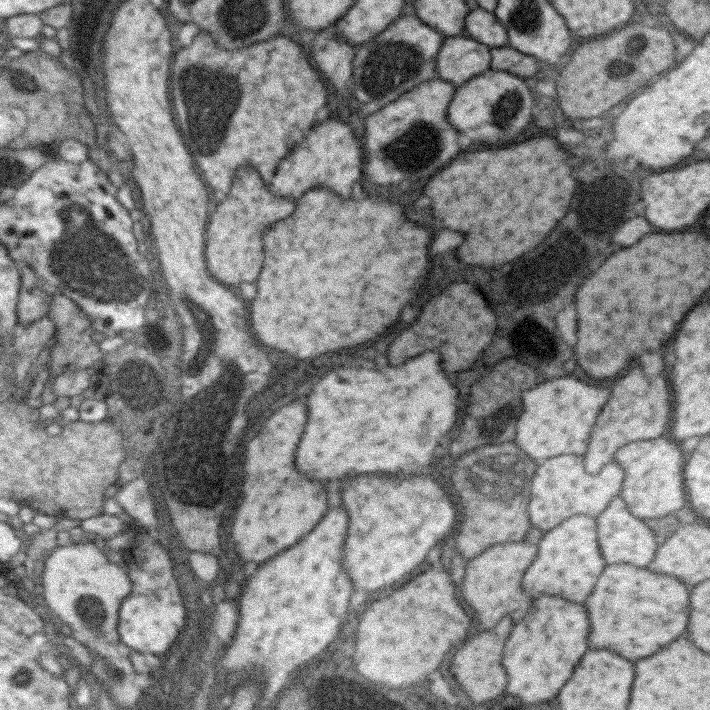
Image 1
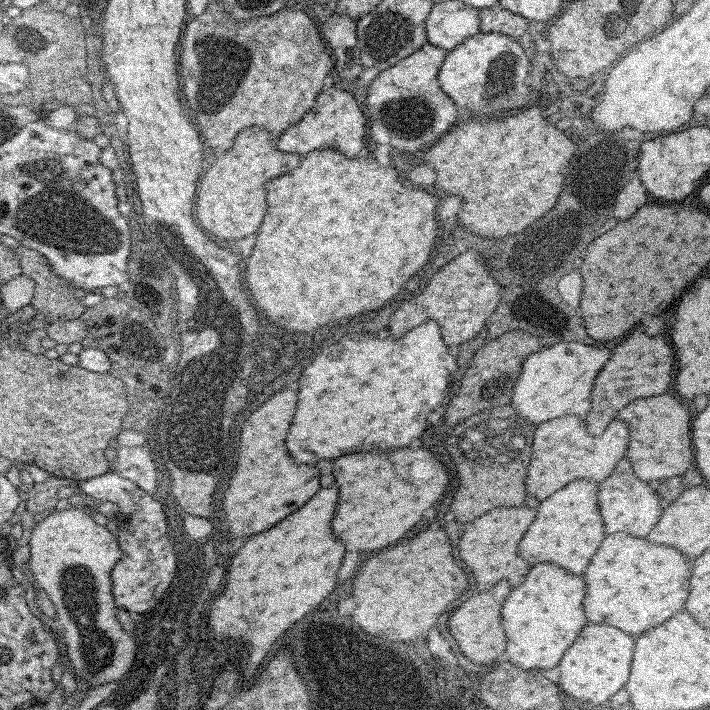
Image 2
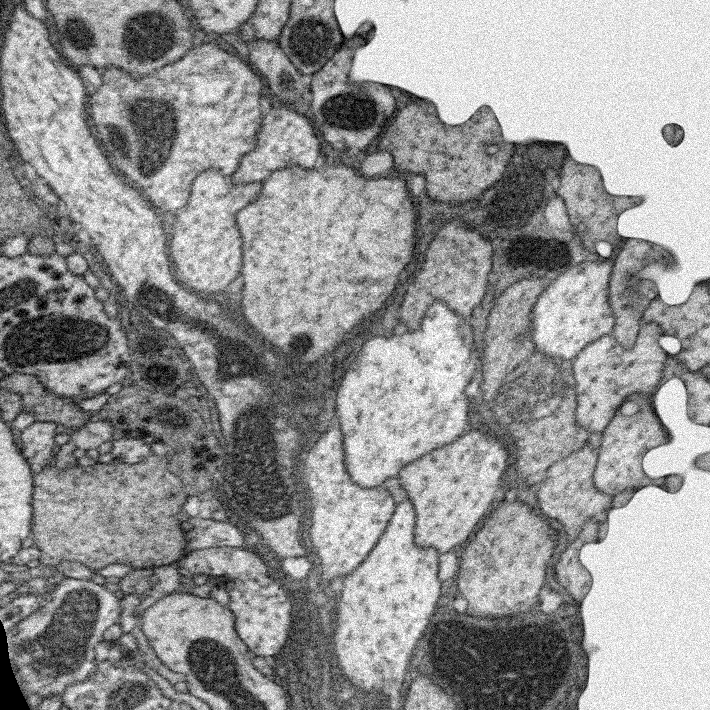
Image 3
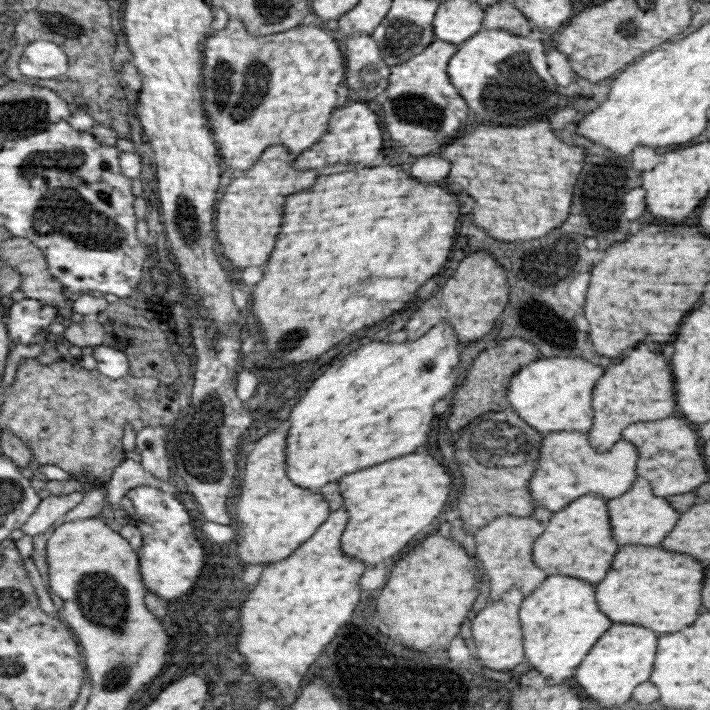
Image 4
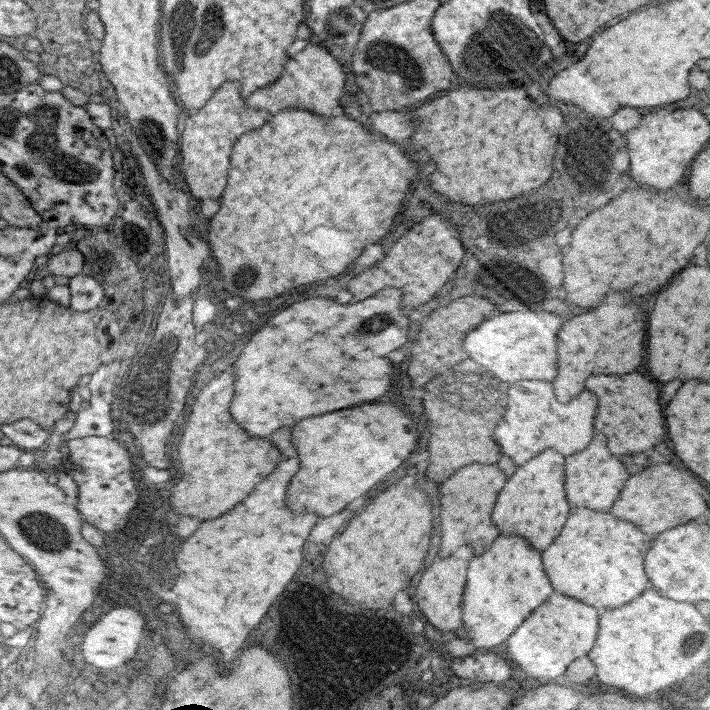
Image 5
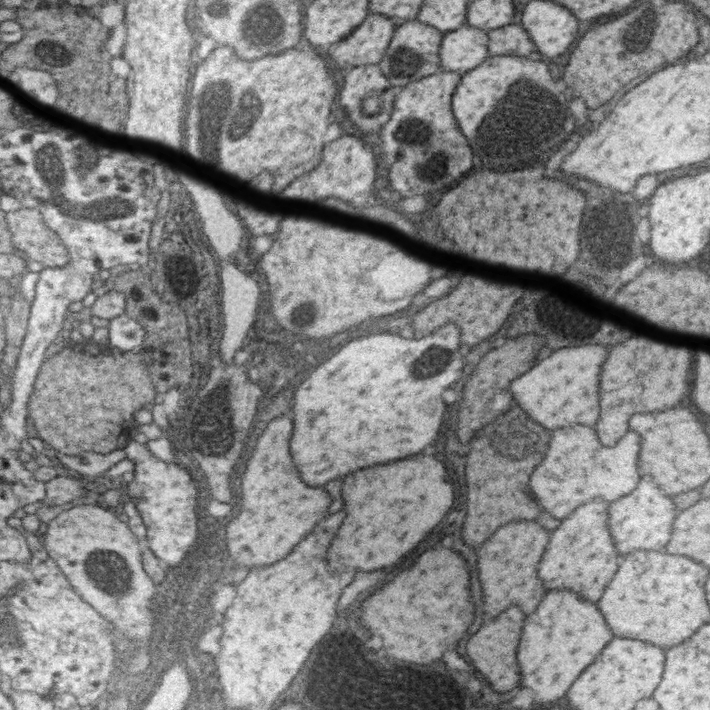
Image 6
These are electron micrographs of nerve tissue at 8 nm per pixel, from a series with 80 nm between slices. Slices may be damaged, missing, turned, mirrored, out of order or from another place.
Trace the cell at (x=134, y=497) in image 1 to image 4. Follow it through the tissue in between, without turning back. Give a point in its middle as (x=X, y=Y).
(x=130, y=473)

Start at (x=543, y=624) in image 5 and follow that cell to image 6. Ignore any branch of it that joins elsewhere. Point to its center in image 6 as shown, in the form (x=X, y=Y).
(x=627, y=672)

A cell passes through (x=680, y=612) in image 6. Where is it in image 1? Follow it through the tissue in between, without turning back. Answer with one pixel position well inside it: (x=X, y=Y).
(x=634, y=612)

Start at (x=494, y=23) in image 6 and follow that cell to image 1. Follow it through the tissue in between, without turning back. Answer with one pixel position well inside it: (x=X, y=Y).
(x=482, y=26)

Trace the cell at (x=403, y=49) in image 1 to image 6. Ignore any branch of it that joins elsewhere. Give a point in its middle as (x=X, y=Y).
(x=414, y=51)

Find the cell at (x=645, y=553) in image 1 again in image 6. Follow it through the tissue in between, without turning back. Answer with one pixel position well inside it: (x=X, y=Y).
(x=643, y=520)

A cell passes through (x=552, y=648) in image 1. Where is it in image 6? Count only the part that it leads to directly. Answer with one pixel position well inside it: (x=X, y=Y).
(x=563, y=635)

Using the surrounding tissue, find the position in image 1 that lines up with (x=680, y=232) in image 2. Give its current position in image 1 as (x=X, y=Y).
(x=679, y=266)

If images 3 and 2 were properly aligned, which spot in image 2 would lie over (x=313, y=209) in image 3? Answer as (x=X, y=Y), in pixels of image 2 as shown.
(x=336, y=206)

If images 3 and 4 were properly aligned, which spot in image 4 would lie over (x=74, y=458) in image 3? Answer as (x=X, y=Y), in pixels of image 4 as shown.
(x=62, y=349)

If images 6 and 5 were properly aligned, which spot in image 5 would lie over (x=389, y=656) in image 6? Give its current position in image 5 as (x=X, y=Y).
(x=342, y=609)

